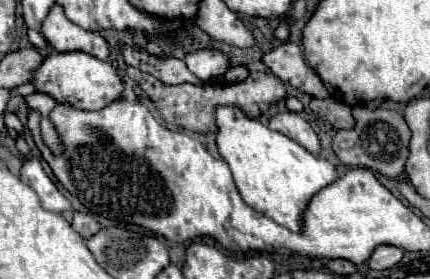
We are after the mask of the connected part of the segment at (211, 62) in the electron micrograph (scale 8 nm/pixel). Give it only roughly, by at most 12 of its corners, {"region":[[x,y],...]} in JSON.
{"region":[[218,49],[186,55],[196,77],[224,75],[232,63]]}

